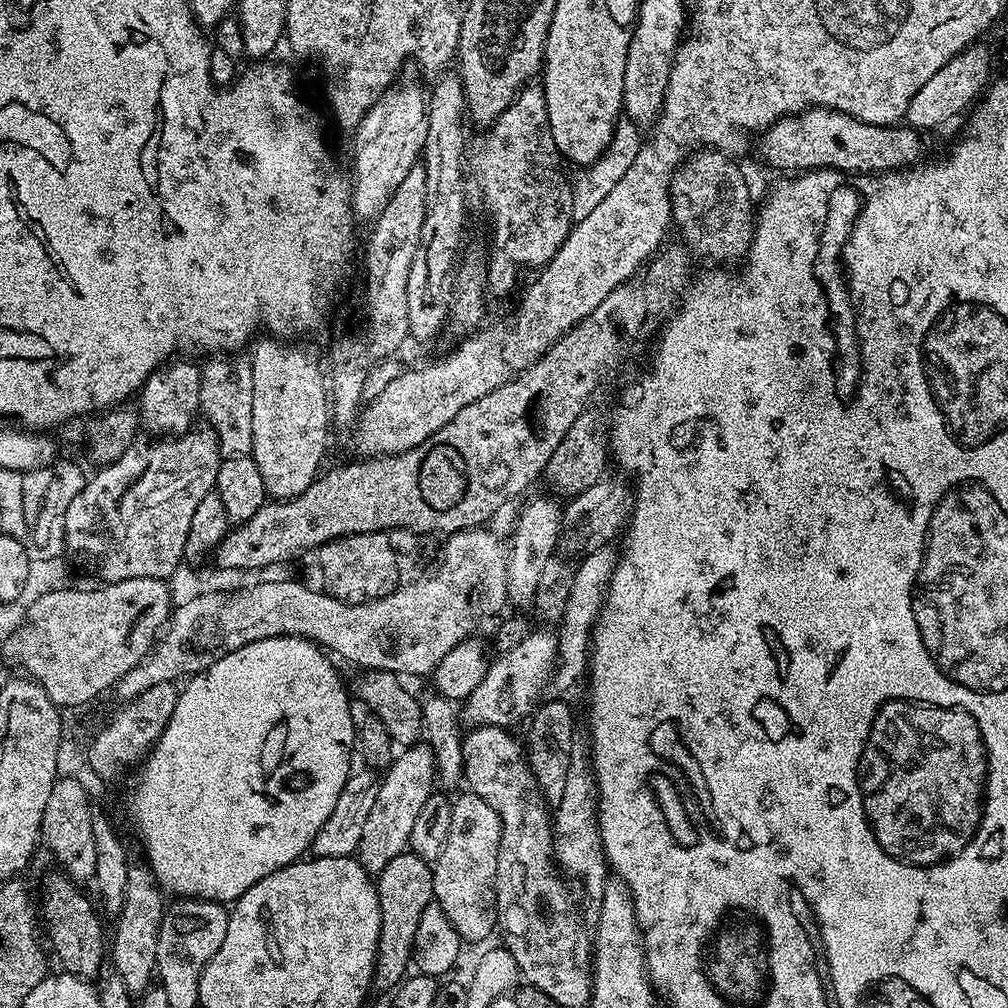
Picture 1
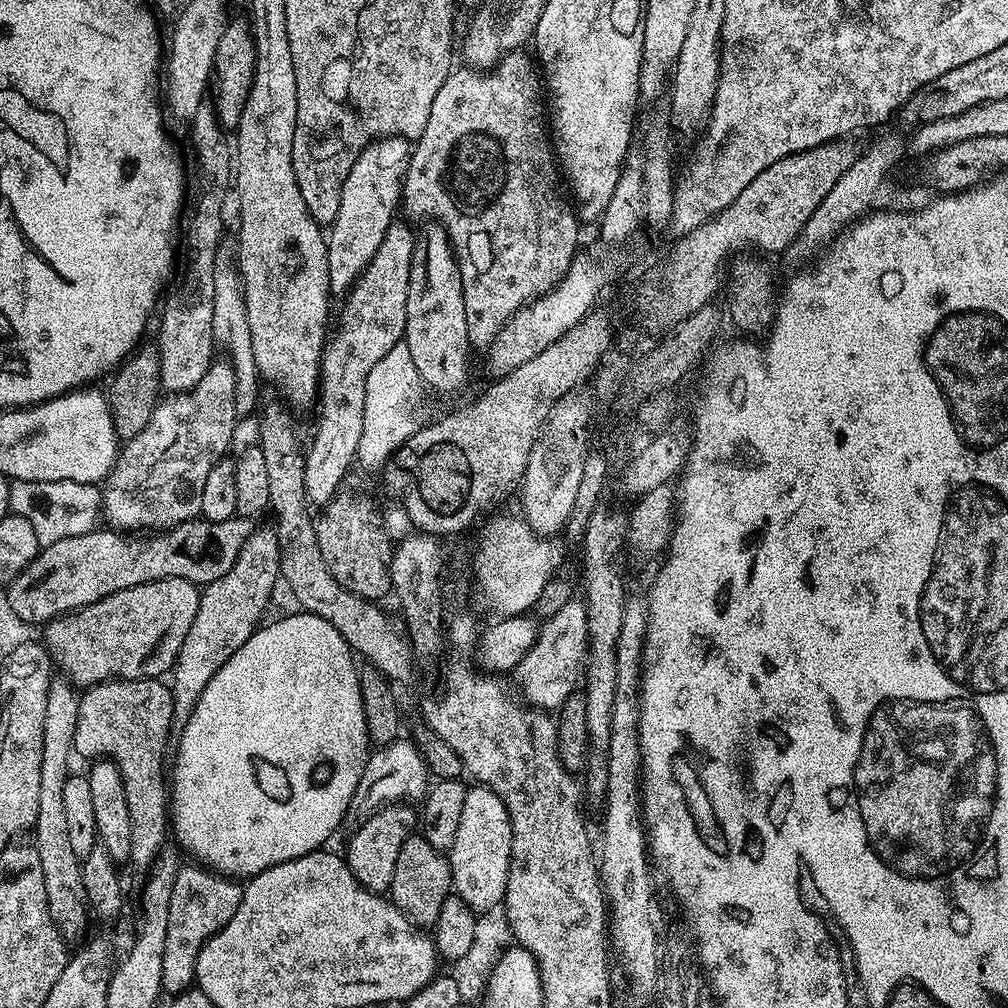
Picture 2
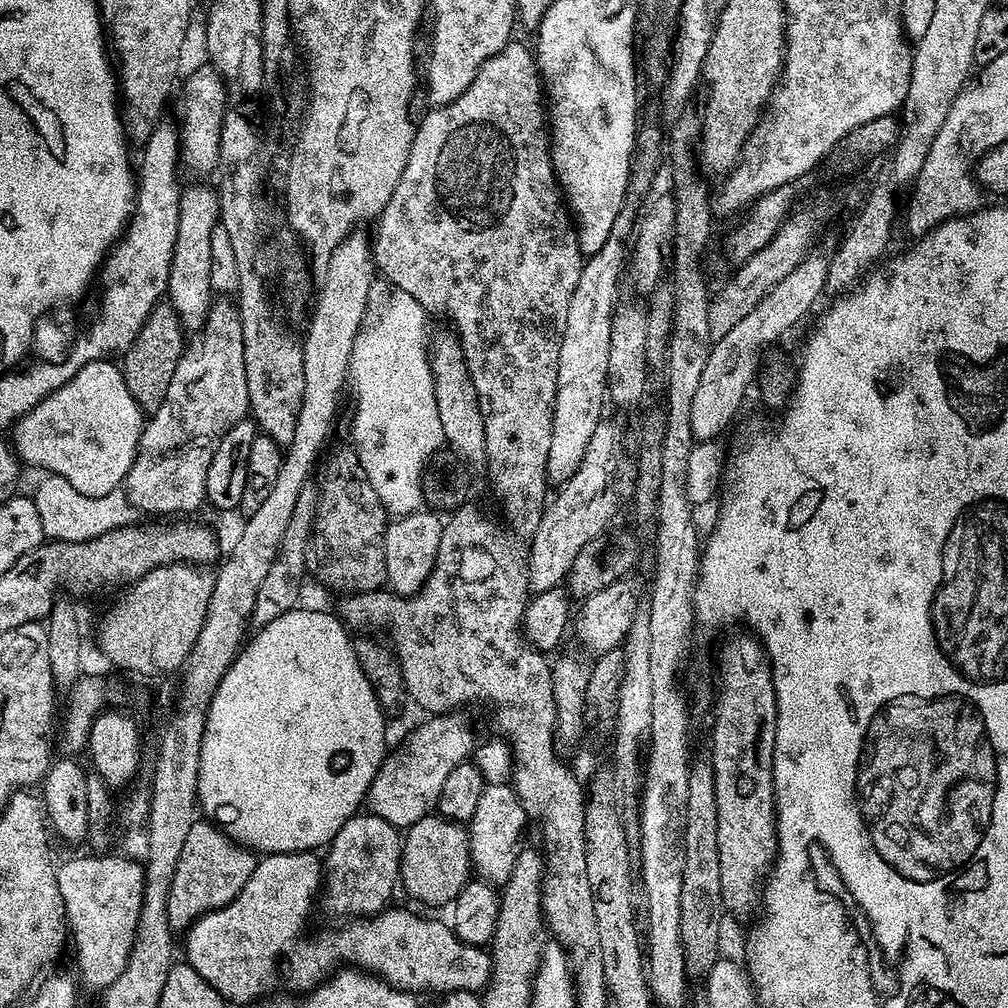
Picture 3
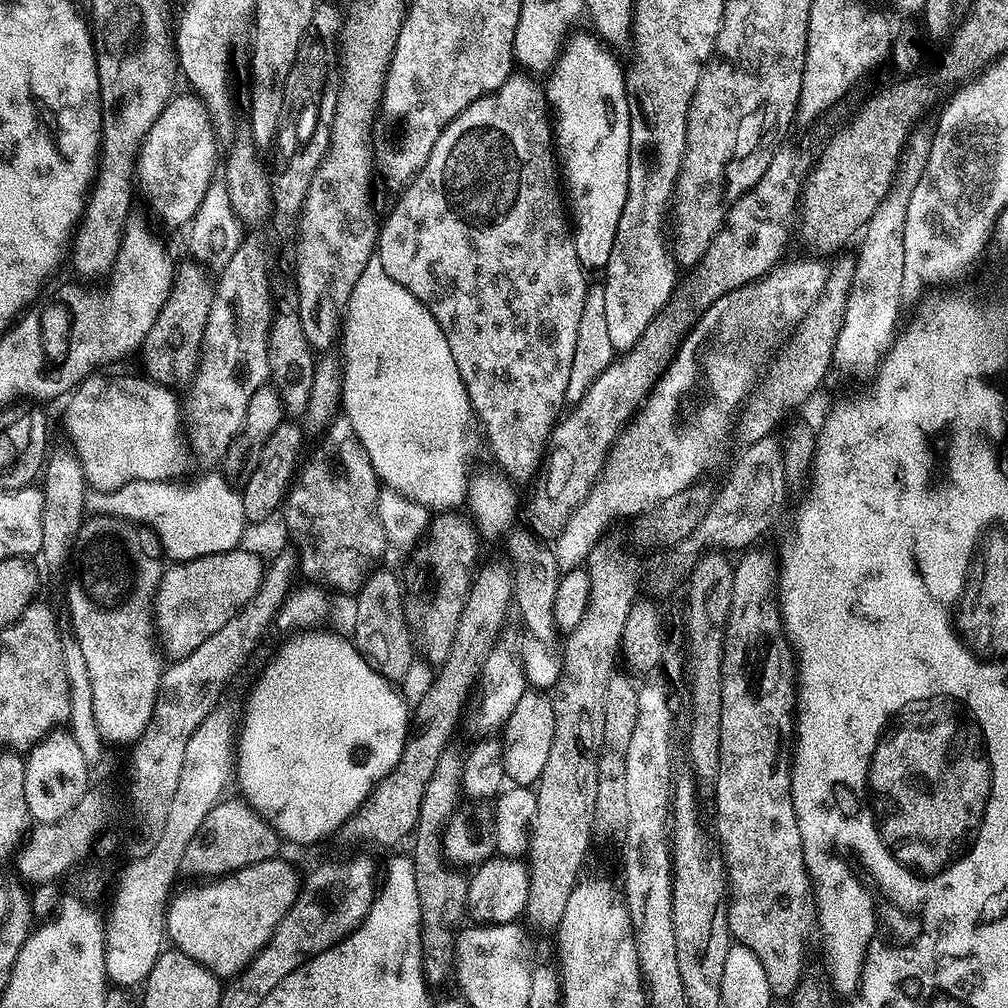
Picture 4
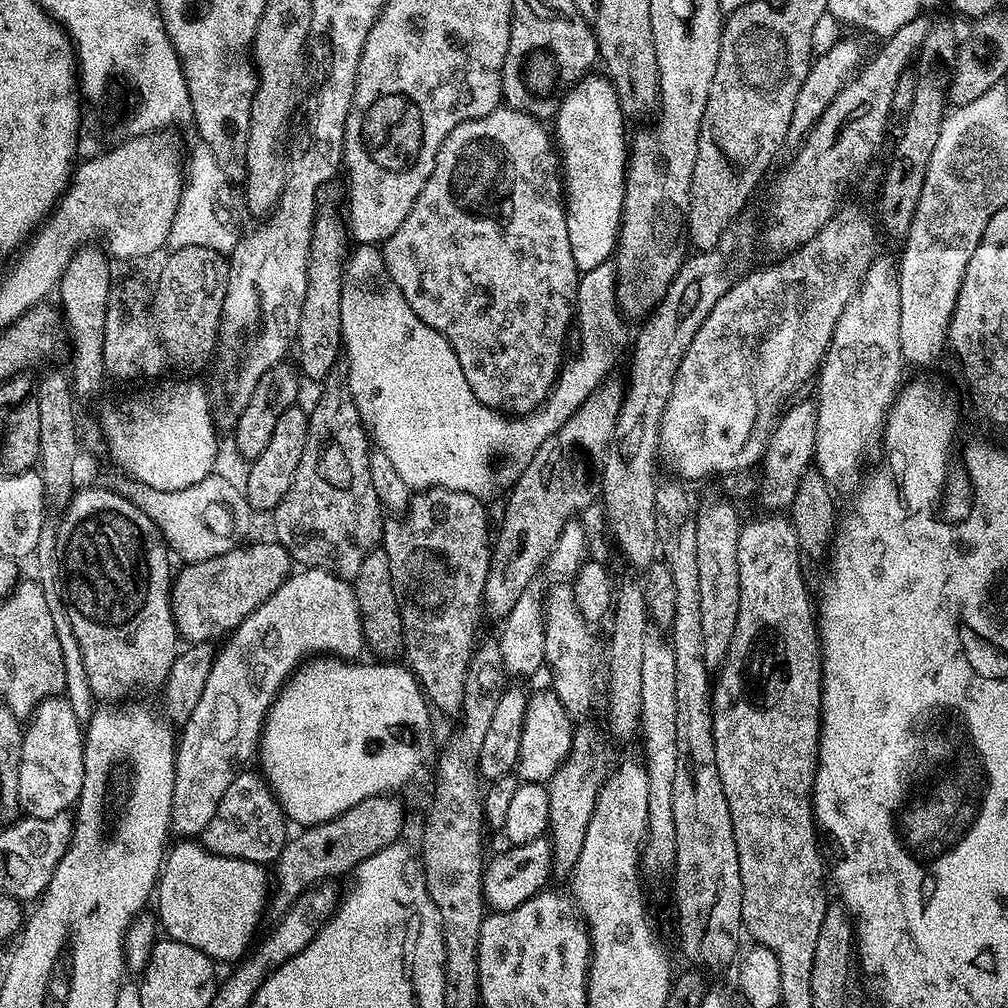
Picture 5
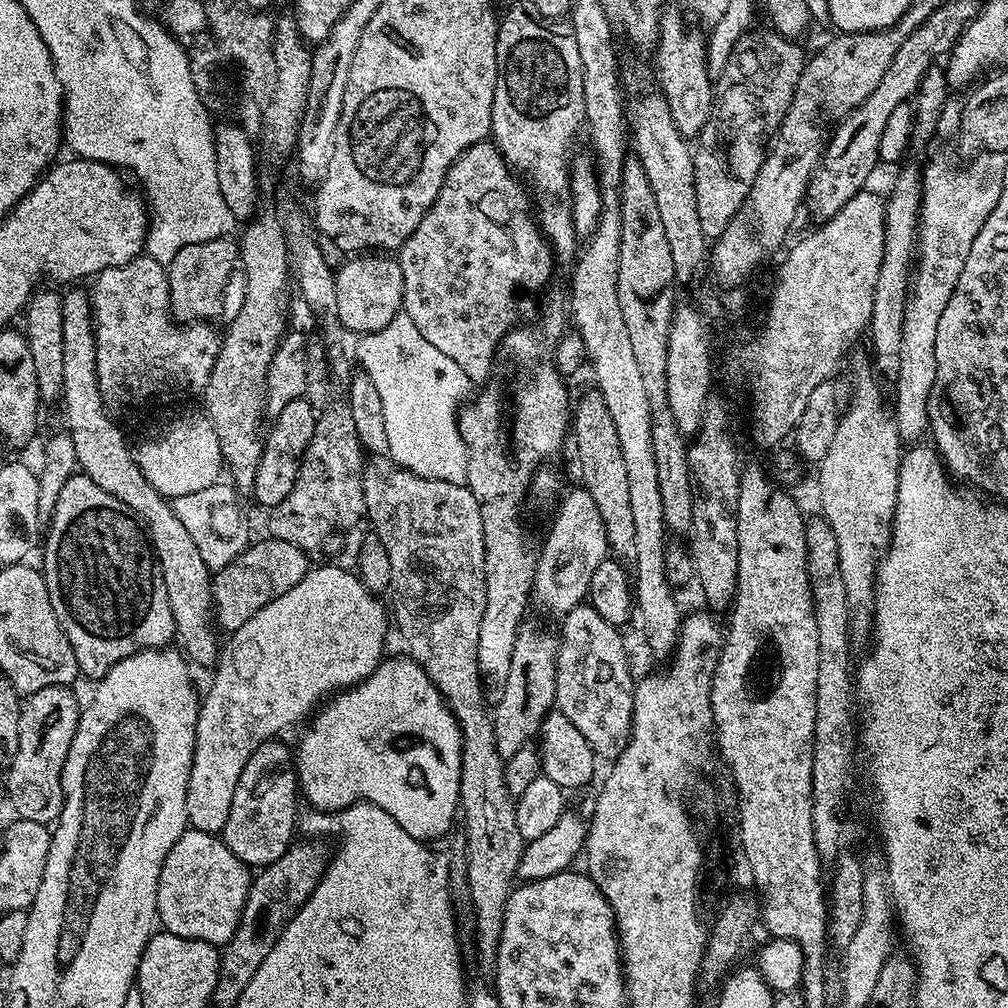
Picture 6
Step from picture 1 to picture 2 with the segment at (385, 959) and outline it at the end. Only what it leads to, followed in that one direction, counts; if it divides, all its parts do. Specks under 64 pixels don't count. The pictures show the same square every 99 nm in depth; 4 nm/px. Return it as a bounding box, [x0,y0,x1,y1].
[390,834,452,930]

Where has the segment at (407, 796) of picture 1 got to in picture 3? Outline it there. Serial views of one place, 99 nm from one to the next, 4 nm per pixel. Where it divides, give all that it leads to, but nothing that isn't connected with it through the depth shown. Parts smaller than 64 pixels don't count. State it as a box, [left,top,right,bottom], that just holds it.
[322,818,402,918]

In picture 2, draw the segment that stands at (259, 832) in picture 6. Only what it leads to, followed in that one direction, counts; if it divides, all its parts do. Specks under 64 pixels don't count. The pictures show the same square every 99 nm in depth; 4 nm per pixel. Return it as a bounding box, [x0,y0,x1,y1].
[162,862,244,993]

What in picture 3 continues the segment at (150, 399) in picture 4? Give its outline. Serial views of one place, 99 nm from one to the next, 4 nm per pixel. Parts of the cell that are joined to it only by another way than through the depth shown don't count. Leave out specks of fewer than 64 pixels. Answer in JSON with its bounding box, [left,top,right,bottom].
[14,359,146,498]

